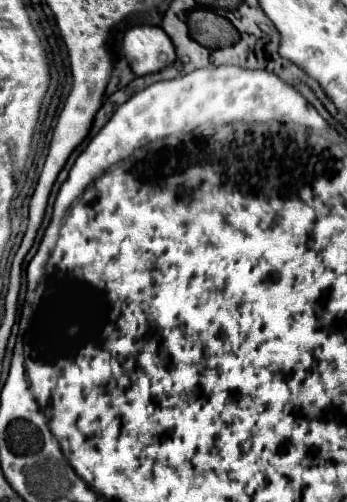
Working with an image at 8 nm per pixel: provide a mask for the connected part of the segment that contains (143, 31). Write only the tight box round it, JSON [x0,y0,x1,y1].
[122,26,176,76]

